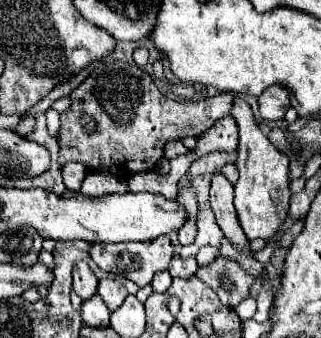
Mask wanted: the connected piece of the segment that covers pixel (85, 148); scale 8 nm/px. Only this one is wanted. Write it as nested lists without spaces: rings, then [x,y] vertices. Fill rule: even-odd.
[[[119,42],[115,54],[111,52],[101,60],[103,64],[95,64],[89,78],[69,94],[71,110],[61,114],[61,126],[57,134],[61,166],[67,162],[81,162],[95,172],[109,172],[117,178],[123,174],[129,178],[137,172],[153,170],[163,158],[163,146],[167,140],[181,140],[187,136],[199,138],[217,120],[231,112],[233,94],[227,92],[219,92],[199,102],[179,102],[165,98],[153,84],[153,78],[137,64],[131,64],[129,54],[133,54],[135,46],[135,42]],[[81,114],[93,116],[97,120],[99,132],[83,132]]]

